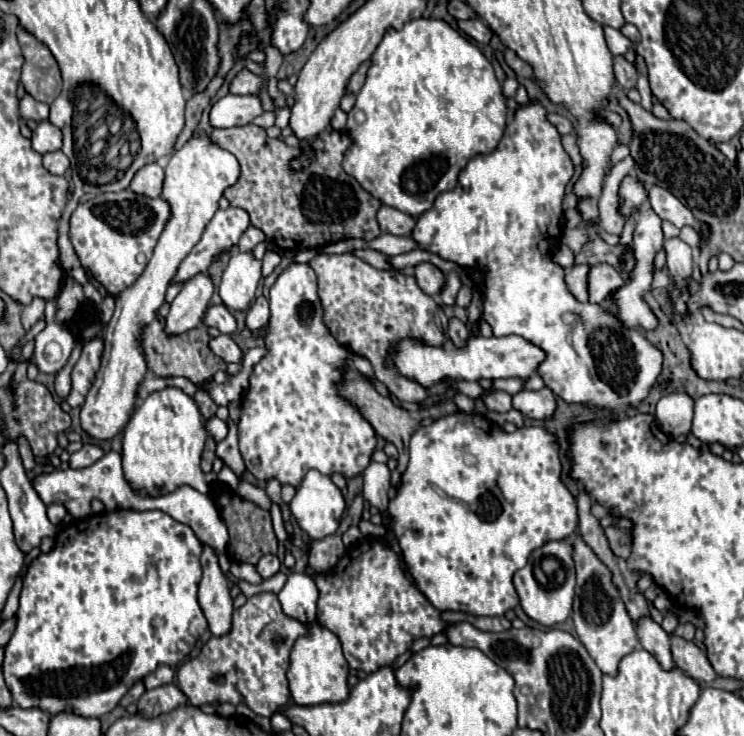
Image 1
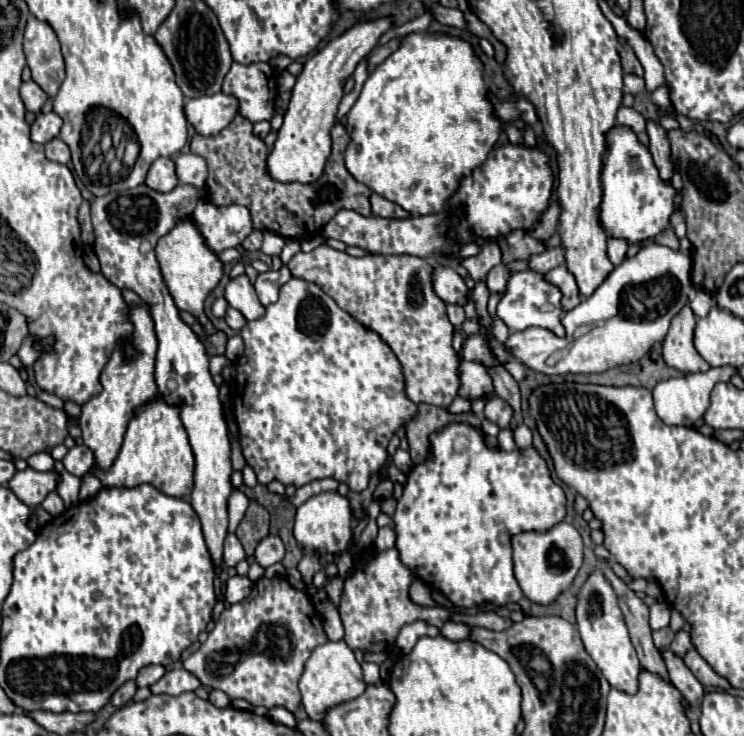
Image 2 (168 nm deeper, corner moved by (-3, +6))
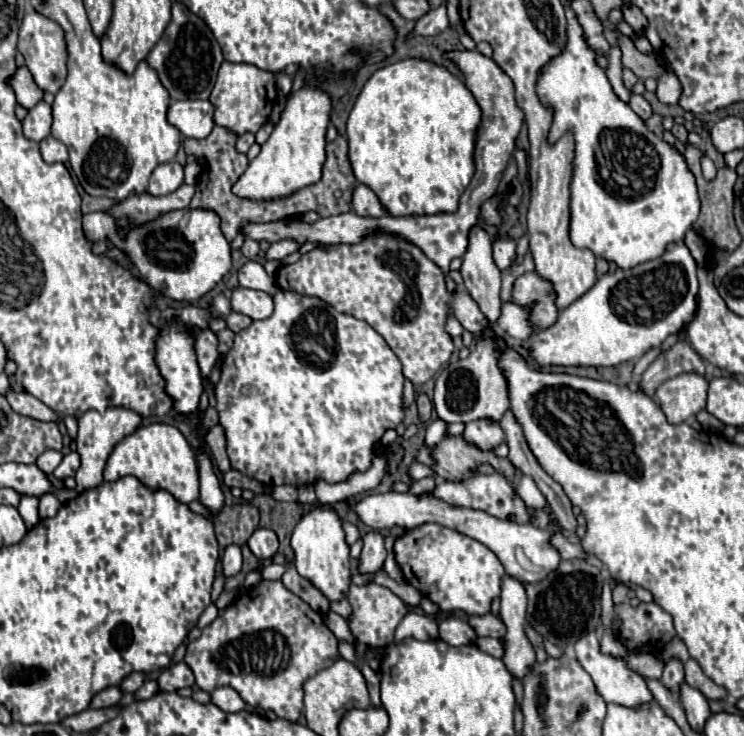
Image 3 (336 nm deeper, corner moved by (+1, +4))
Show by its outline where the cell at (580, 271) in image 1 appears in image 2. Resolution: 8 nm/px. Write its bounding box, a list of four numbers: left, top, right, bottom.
[544,267,580,311]

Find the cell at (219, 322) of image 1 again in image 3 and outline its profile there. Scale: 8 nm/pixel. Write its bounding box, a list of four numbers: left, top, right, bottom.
[226,311,252,333]

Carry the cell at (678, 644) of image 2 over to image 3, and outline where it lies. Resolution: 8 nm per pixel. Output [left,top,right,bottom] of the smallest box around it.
[662,659,684,693]

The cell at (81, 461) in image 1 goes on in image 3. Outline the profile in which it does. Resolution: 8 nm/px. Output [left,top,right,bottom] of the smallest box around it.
[54,451,80,481]

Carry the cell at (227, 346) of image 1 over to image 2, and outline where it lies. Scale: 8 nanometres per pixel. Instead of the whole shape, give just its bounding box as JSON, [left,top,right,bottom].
[156,219,224,333]

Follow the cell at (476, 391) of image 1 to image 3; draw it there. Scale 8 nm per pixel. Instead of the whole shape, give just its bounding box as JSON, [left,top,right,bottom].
[286,235,454,385]

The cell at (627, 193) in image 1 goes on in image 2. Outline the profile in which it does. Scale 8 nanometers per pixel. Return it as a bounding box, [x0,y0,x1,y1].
[598,125,678,247]

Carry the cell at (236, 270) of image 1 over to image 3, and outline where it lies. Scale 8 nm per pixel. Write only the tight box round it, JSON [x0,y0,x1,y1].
[230,287,272,319]

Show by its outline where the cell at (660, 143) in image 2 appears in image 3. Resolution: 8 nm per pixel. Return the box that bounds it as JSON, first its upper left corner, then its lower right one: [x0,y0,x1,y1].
[630,95,652,119]

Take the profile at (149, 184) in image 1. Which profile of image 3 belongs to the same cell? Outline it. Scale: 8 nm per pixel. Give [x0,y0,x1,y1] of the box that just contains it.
[148,161,184,195]

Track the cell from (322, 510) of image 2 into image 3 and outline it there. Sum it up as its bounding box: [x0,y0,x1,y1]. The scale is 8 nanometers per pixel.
[290,485,350,601]

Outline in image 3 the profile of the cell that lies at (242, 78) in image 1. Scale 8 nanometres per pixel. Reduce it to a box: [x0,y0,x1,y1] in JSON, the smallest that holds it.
[210,61,276,135]

